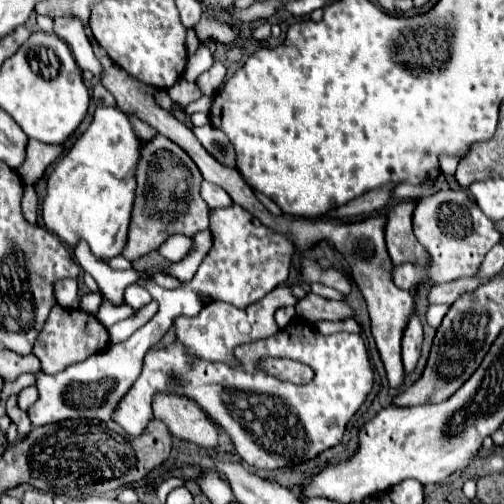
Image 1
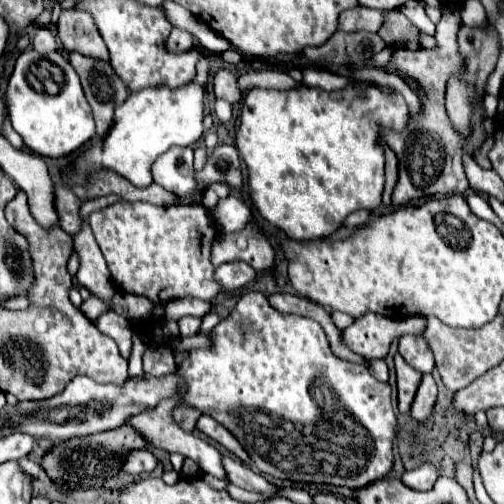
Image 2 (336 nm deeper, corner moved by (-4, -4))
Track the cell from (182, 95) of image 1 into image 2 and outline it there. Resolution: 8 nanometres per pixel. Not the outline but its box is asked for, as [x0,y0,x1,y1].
[214,69,242,103]

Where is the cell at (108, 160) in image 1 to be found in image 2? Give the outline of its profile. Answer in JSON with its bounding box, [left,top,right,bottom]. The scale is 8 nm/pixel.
[62,59,210,187]

